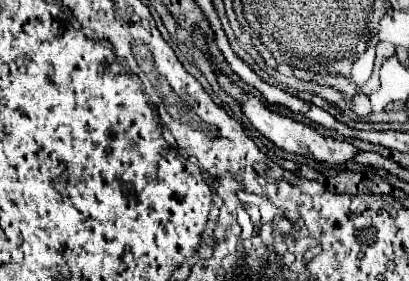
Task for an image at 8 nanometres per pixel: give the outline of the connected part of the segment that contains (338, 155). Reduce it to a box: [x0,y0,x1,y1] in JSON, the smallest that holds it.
[218,73,358,167]

